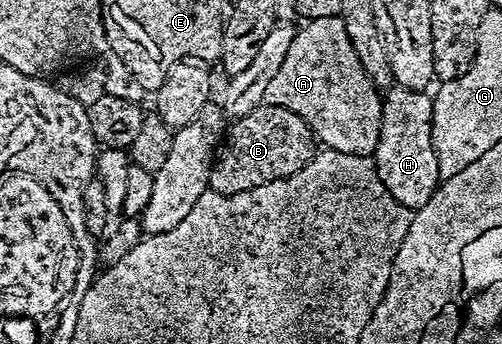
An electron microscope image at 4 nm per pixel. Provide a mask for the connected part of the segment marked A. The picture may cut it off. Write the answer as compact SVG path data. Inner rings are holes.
M343 17L313 18L304 25L308 26L301 28L288 48L288 56L280 72L275 73L274 85L270 91L271 101L290 112L301 114L327 149L347 154L375 155L381 131L386 125L386 102L382 94L380 98L380 90L370 70L364 67L365 59L353 39L349 23Z

